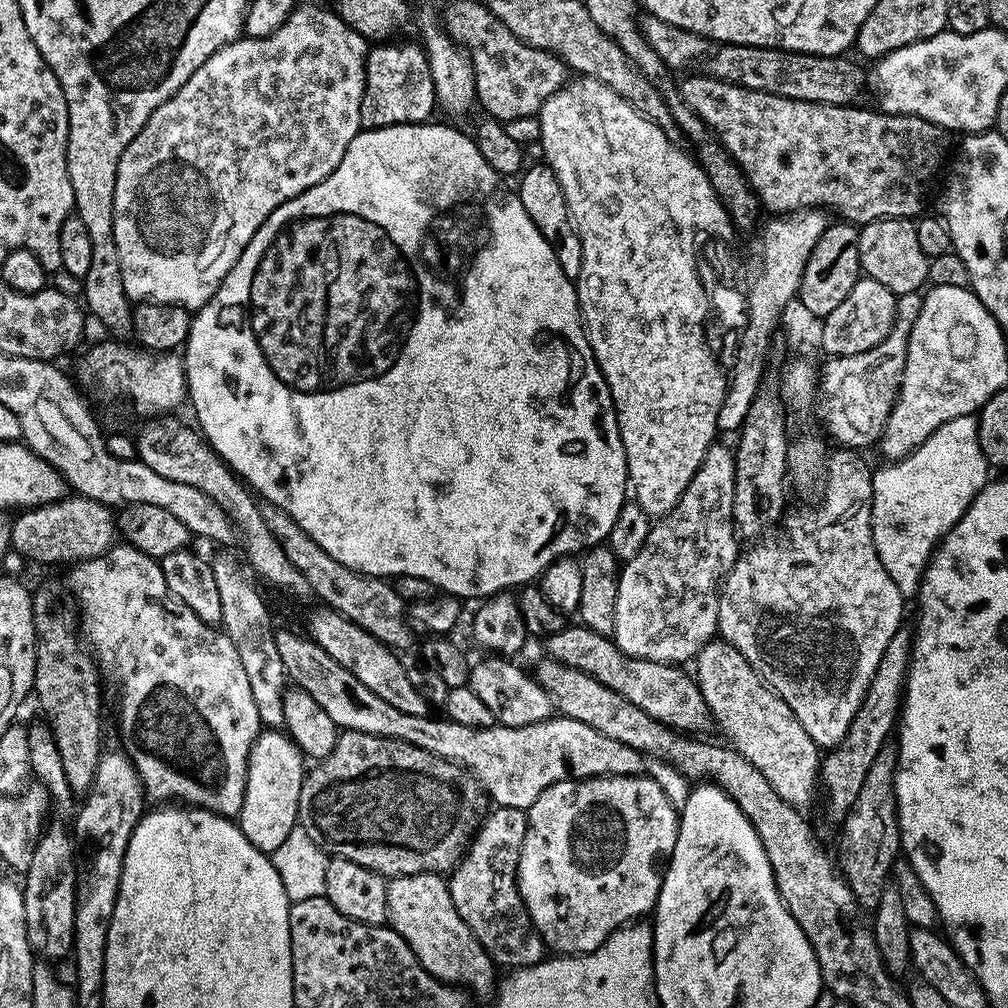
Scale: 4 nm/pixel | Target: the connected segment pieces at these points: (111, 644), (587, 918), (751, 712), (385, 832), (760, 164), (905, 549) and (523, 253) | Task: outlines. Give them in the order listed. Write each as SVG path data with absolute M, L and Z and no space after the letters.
M127 542L117 543L101 556L73 563L70 571L72 573L69 574L68 580L66 579L66 584L78 605L78 612L82 617L83 635L99 667L107 675L109 672L113 682L120 687L120 740L124 743L121 744L122 750L138 770L140 780L144 784L145 797L149 801L179 802L184 806L205 808L208 812L217 812L219 816L239 817L246 790L248 755L252 749L252 743L262 731L262 725L258 706L254 706L254 694L250 694L250 681L246 679L246 670L242 670L242 662L238 659L238 650L234 650L234 642L219 627L202 622L202 618L198 618L194 610L190 610L182 601L177 600L166 586L166 578L162 574L159 563Z
M647 774L638 776L594 776L590 780L563 780L550 785L527 808L528 825L526 826L526 842L522 842L522 854L518 858L518 870L516 881L520 897L524 899L526 910L532 919L532 925L540 932L540 940L548 943L553 953L556 954L583 954L594 952L602 942L606 942L609 932L615 932L617 928L624 927L639 921L653 911L656 907L656 899L660 893L662 869L674 850L674 842L678 838L680 821L678 809L672 805L670 798L662 794L662 786L654 782Z
M722 638L709 640L695 656L695 664L694 679L702 690L702 698L706 698L706 706L710 706L715 727L728 735L727 743L741 752L746 762L762 770L766 782L778 790L780 798L804 810L816 792L818 796L822 752L810 734L802 730L802 722L794 718L794 710L765 684L739 650Z
M344 730L337 735L334 742L334 750L330 750L330 754L325 760L319 761L312 767L307 769L302 782L299 827L304 828L306 834L310 834L310 838L314 838L314 842L324 852L328 853L329 857L341 856L347 860L353 860L358 862L358 866L366 866L370 870L380 873L385 878L422 874L423 872L451 873L461 859L470 837L482 820L482 812L479 812L479 808L483 806L484 800L486 804L486 793L480 781L465 771L465 769L453 764L451 760L430 754L430 750L422 750L410 742L402 742L389 736L375 736L365 732Z
M697 74L688 76L678 85L680 97L686 106L690 106L698 118L710 129L711 135L719 140L727 150L729 156L739 164L744 171L744 176L748 180L753 192L760 199L761 205L765 209L769 208L772 214L787 214L790 212L802 212L805 208L819 208L835 214L840 211L839 219L844 222L851 222L857 226L863 226L880 220L881 218L916 218L925 211L924 203L928 200L928 191L932 188L932 183L936 180L936 175L940 172L940 167L949 159L948 156L948 136L949 129L938 126L934 122L926 122L926 118L921 116L903 116L893 112L882 112L868 108L856 108L860 106L845 106L842 104L819 104L818 102L802 102L794 98L782 98L778 94L770 94L762 90L750 90L737 84L731 84L725 80L719 80L713 76Z
M970 415L970 416L963 416L962 418L954 418L950 422L946 422L942 426L938 426L938 430L934 434L930 434L930 438L926 438L926 442L922 442L922 446L918 446L914 451L911 452L910 455L908 456L903 456L901 460L893 460L891 462L884 462L881 463L881 468L879 469L878 467L873 471L872 474L872 537L874 538L874 550L878 554L878 558L882 562L882 566L886 570L886 574L890 574L890 579L894 581L894 586L898 586L898 590L901 592L902 595L906 598L912 598L919 593L920 590L920 580L924 576L924 572L926 569L928 569L928 561L932 559L932 553L935 552L936 550L936 545L940 543L941 540L943 540L945 534L953 528L956 523L960 521L962 518L962 514L966 514L966 510L970 506L970 502L974 502L974 498L976 497L979 492L982 491L984 488L985 484L988 483L990 479L990 467L987 462L987 458L985 454L982 452L982 447L979 445L979 436L978 436L978 426L976 425L977 417L975 415Z
M436 123L399 124L389 128L362 130L356 135L354 142L350 142L342 162L338 162L335 170L322 182L282 202L282 206L278 206L278 210L274 210L274 214L270 214L270 218L266 218L266 222L258 226L254 238L250 238L246 250L242 250L238 262L234 262L234 266L226 274L210 302L203 304L193 315L188 343L184 345L182 355L188 383L188 400L196 411L195 423L204 439L257 497L265 496L264 500L268 504L278 506L283 512L290 514L290 518L294 518L294 522L298 522L298 526L302 526L302 530L306 530L306 534L310 534L310 538L314 538L314 542L318 542L318 546L322 546L322 550L326 550L330 558L338 558L342 566L350 566L350 570L362 572L365 576L417 576L426 578L437 590L449 596L487 598L496 595L497 592L516 590L533 583L554 561L564 556L575 557L589 548L603 545L618 518L618 510L622 510L626 502L630 481L616 407L606 378L592 353L588 335L584 333L584 322L580 319L580 303L576 297L573 277L566 275L562 266L558 266L558 258L550 242L546 242L538 226L530 222L530 214L526 214L519 195L513 189L511 192L504 185L507 183L492 169L490 162L486 162L486 158L478 154L475 139L469 133L467 136L456 128L447 128L444 124Z

